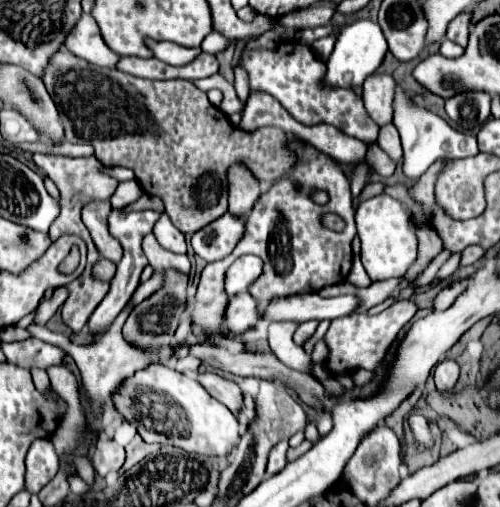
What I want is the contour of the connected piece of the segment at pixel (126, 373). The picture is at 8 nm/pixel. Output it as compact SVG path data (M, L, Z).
M121 318L115 320L115 322L111 324L109 332L103 334L103 336L101 336L95 344L91 344L91 346L71 344L65 334L57 334L57 346L61 346L67 354L71 354L73 360L77 362L79 370L81 370L81 382L83 382L83 388L85 388L89 400L91 400L91 414L93 414L93 416L95 416L101 408L113 406L111 394L117 390L117 386L119 386L125 378L133 376L137 370L143 370L143 368L147 368L147 366L153 364L153 362L165 364L165 362L169 362L171 358L177 358L177 346L173 346L173 344L171 344L171 350L169 350L169 352L165 352L165 354L163 354L163 352L157 352L157 356L153 356L153 352L149 354L149 352L141 352L141 348L133 348L133 344L129 344L127 340L123 340L123 336L121 336L121 326L123 326L123 320L121 320Z

